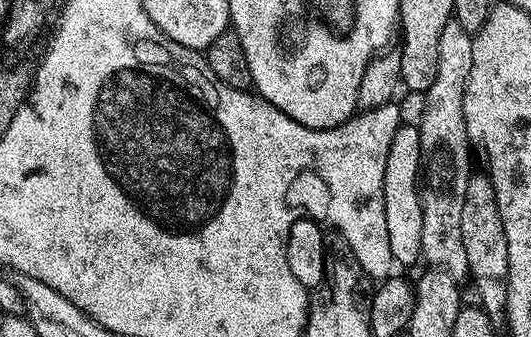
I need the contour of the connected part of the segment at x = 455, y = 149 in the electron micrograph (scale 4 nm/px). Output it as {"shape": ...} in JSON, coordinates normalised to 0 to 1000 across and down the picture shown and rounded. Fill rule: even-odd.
{"shape":[[[847,62],[832,83],[832,107],[825,119],[825,226],[817,226],[817,249],[802,273],[804,303],[795,356],[789,368],[793,409],[795,501],[789,510],[789,585],[795,617],[795,736],[797,774],[808,792],[838,801],[861,831],[881,825],[878,783],[878,736],[870,736],[870,605],[878,605],[878,546],[893,522],[889,504],[889,445],[878,344],[874,341],[874,276],[885,226],[885,190],[893,190],[891,104],[870,83],[870,71]]]}

